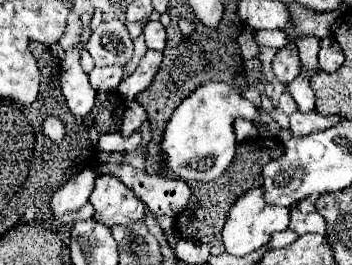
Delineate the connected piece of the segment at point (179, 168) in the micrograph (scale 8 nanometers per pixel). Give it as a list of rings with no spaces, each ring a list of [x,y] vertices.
[[[207,82],[193,90],[189,98],[185,98],[179,108],[173,112],[165,134],[163,134],[163,154],[165,154],[165,166],[177,174],[181,180],[199,180],[199,182],[211,182],[219,178],[225,168],[231,164],[235,156],[235,120],[245,118],[260,120],[274,137],[277,137],[281,127],[268,114],[257,110],[249,100],[245,100],[239,92],[235,92],[229,84],[223,82]]]

